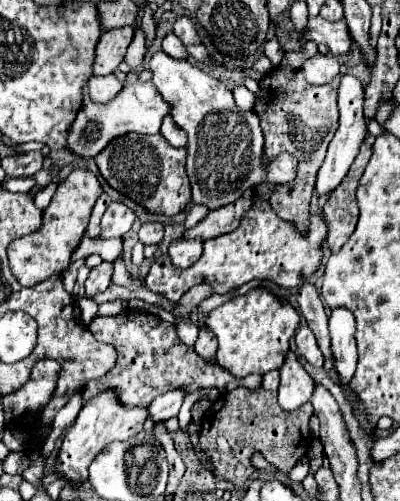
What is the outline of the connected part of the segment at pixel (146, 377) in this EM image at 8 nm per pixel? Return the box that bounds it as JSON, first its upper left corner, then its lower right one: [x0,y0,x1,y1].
[82,309,262,407]

